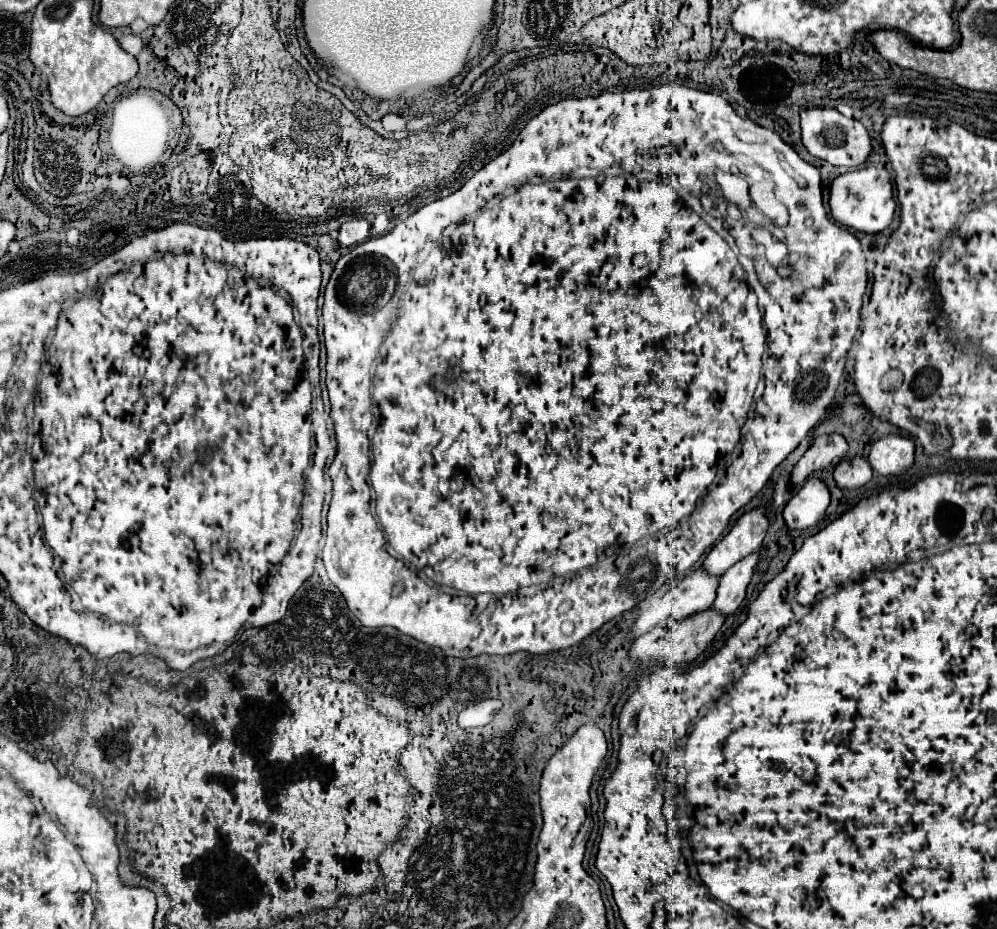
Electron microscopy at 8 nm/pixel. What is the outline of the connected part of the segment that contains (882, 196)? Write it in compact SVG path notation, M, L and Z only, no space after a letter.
M864 167L858 171L848 171L838 175L830 185L830 211L832 211L832 217L844 227L850 227L862 233L884 231L892 223L896 213L890 173L884 167Z

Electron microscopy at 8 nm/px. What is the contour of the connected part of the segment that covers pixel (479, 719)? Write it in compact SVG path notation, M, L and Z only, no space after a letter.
M484 699L484 701L478 701L478 703L474 703L474 705L468 705L468 707L458 715L458 725L460 725L462 729L488 725L500 707L502 707L502 703L500 703L498 699Z

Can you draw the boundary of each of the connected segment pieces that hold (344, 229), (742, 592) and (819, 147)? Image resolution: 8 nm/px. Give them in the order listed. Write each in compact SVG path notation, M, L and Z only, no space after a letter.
M348 219L346 223L342 223L342 227L338 229L338 245L348 249L354 247L362 241L366 241L370 237L370 223L364 219Z
M758 551L746 555L740 559L736 565L732 565L722 577L720 577L720 587L718 595L714 601L714 607L724 611L726 615L732 615L732 611L738 609L738 605L746 597L746 587L752 579L754 565L758 563Z
M804 109L800 117L802 117L802 143L810 155L824 159L830 165L848 167L848 169L854 169L868 159L872 151L872 143L870 143L866 127L858 119L848 119L836 109L832 111L830 109L812 109L812 111Z

